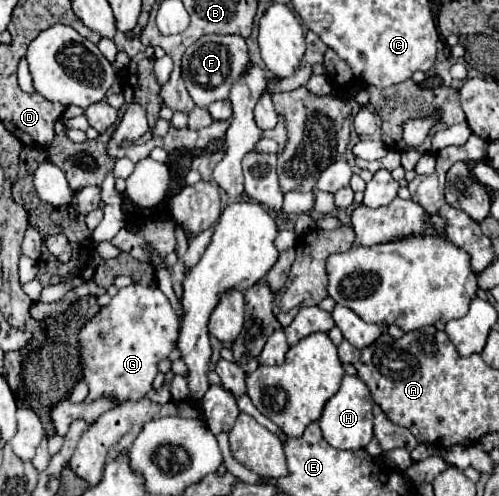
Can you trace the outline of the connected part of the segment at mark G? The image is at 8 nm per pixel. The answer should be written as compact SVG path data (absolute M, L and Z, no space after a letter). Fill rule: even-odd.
M131 284L111 298L109 306L89 320L79 332L83 378L89 386L87 400L113 396L115 400L141 400L157 376L157 362L167 358L179 336L179 318L167 296L157 286Z

